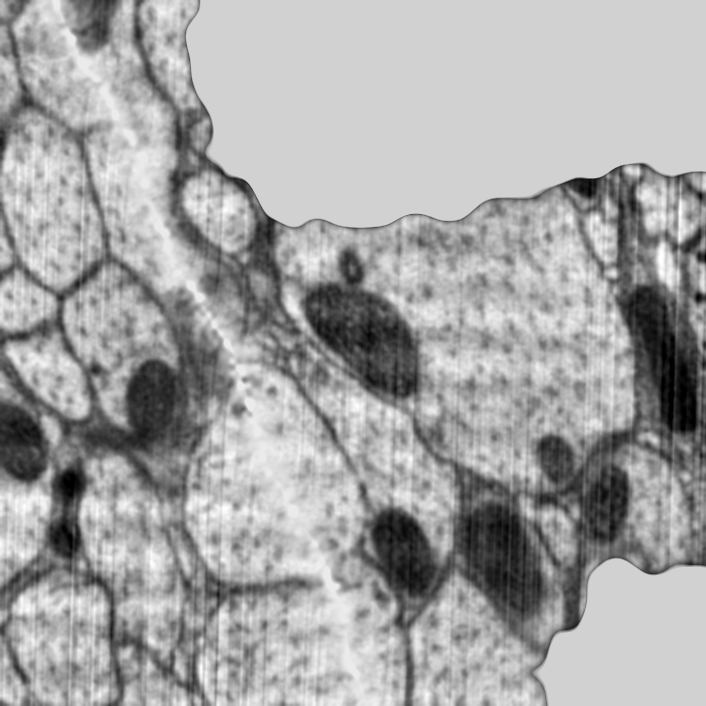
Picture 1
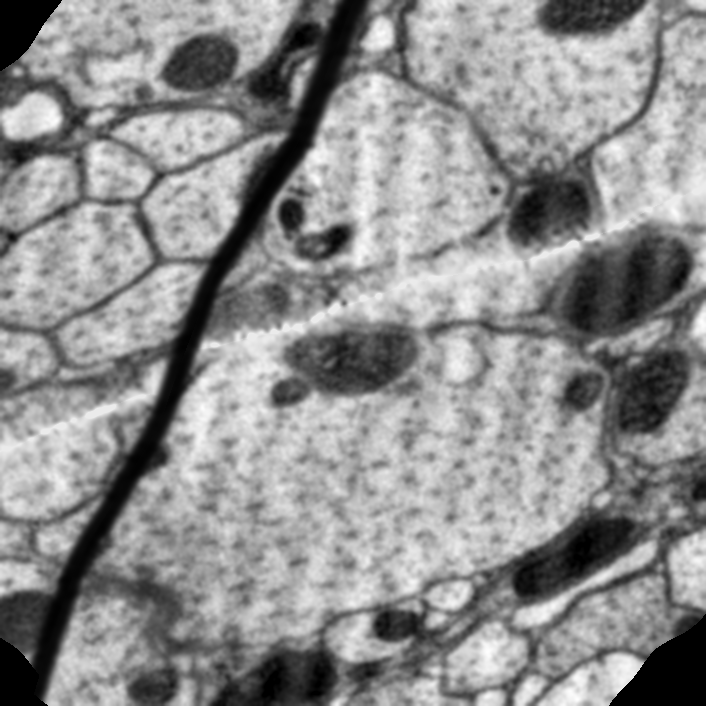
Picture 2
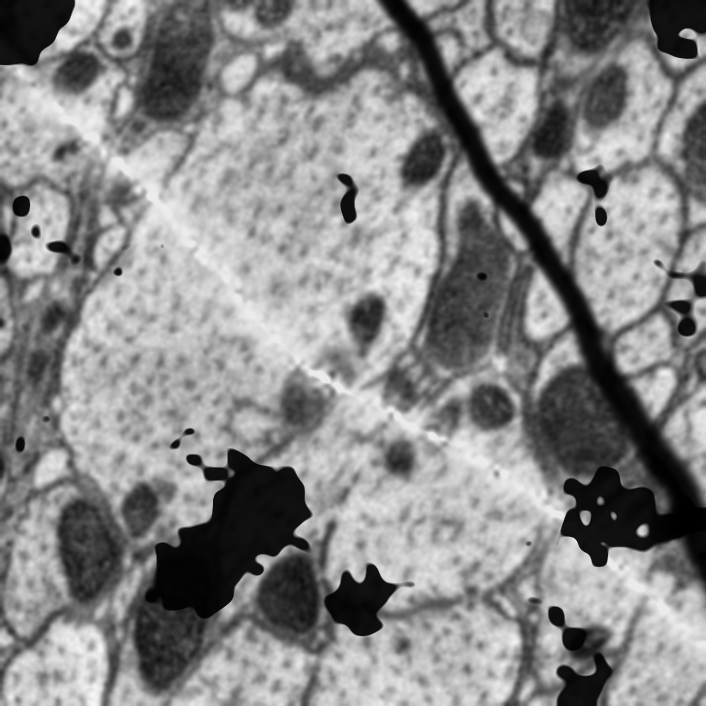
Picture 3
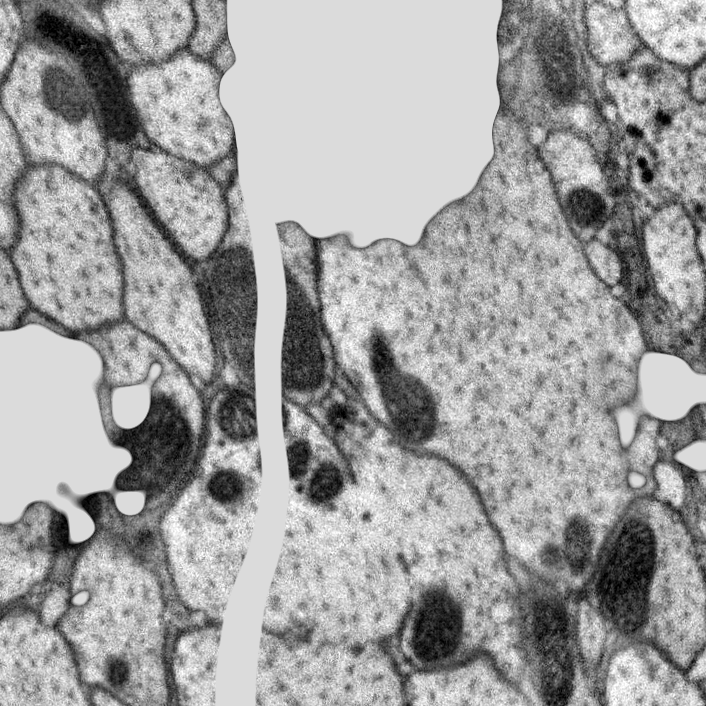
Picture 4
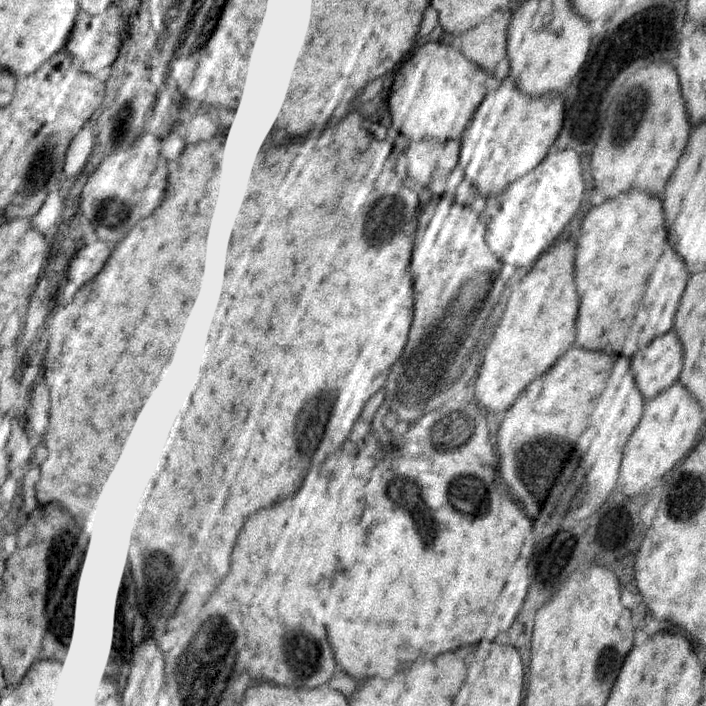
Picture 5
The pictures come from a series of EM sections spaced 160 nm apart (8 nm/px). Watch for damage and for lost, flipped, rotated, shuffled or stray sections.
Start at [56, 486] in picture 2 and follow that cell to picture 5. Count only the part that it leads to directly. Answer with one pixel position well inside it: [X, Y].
[509, 133]

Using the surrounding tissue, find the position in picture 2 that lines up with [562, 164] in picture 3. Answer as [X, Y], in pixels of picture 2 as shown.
[79, 362]

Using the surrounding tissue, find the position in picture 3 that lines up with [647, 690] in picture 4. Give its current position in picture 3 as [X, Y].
[62, 684]

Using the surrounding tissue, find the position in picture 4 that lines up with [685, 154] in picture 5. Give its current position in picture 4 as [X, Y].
[12, 150]

